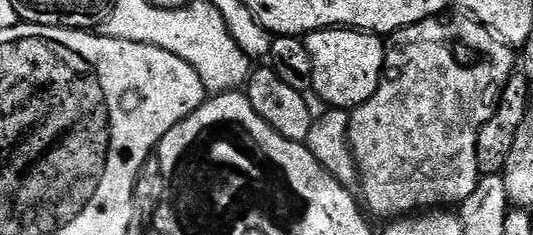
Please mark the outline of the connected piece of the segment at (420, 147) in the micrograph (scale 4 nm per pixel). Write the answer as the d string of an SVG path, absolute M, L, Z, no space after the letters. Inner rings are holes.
M460 16L453 17L450 21L441 21L445 19L420 21L411 27L400 29L397 33L392 34L388 38L385 50L385 72L381 78L381 85L375 91L375 95L371 99L367 99L367 103L358 105L356 109L349 113L349 148L353 150L353 158L357 164L360 188L365 188L363 205L370 214L373 212L377 217L389 217L385 219L404 219L410 215L420 214L422 211L437 211L442 207L460 206L461 202L467 199L467 195L471 195L471 191L475 191L479 180L477 160L475 159L477 136L483 127L483 123L487 123L487 119L491 119L491 115L495 115L497 102L501 100L501 93L504 91L510 77L514 76L515 53L510 46L506 45L504 41L500 41L484 25L470 19L468 16ZM456 49L466 49L473 56L473 62L468 65L467 62L460 61L453 54Z

